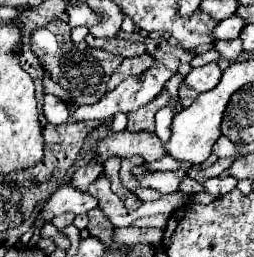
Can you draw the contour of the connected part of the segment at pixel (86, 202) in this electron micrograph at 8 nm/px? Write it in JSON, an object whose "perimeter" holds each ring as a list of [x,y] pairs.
{"perimeter":[[[69,184],[61,186],[51,200],[47,202],[45,210],[41,210],[41,214],[37,216],[35,224],[47,224],[53,220],[53,216],[63,214],[63,212],[73,212],[73,214],[87,214],[91,208],[95,208],[99,202],[89,194],[89,192],[81,192]]]}

